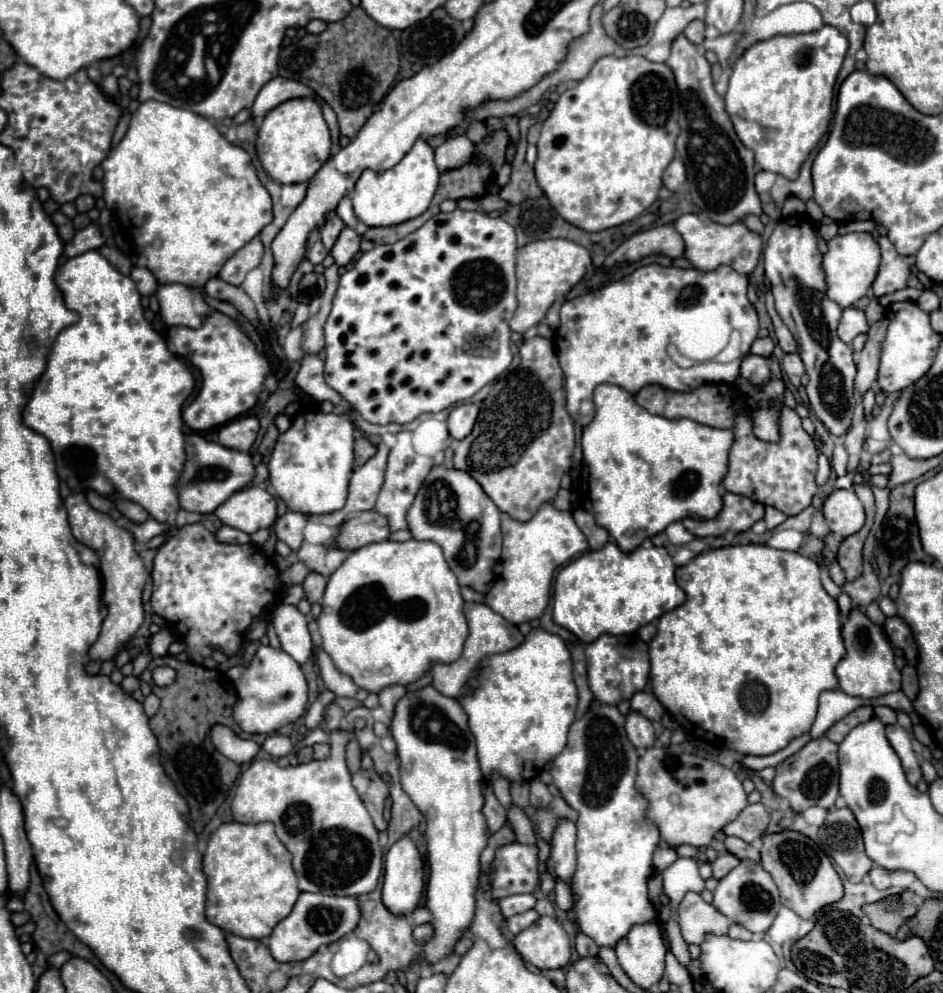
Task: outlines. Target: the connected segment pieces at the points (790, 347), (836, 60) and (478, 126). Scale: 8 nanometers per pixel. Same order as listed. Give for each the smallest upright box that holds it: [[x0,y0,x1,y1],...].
[[766,292,798,352],[724,26,848,180],[466,122,488,144]]

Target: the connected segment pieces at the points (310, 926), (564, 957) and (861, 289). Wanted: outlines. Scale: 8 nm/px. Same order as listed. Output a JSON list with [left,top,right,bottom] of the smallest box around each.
[[268,892,360,962],[514,916,572,970],[822,234,880,308]]

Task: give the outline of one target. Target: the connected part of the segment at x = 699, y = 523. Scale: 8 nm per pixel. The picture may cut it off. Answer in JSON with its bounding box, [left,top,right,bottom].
[682,492,764,538]

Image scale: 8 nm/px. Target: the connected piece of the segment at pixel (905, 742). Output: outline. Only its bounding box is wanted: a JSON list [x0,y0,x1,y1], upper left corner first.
[886,724,922,786]

